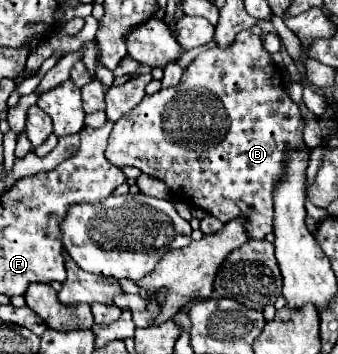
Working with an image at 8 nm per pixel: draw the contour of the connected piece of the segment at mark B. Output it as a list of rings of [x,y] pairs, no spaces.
[[[252,26],[244,32],[240,32],[236,36],[236,42],[222,50],[222,48],[210,48],[206,52],[202,52],[186,70],[184,70],[184,76],[180,80],[178,86],[172,86],[172,88],[164,88],[164,90],[158,90],[156,94],[152,96],[144,96],[144,100],[132,108],[132,112],[128,112],[128,116],[122,116],[114,128],[112,128],[112,134],[110,134],[110,140],[108,140],[108,148],[106,148],[106,158],[118,166],[118,168],[124,168],[124,166],[136,166],[140,168],[144,174],[148,176],[154,176],[158,180],[162,180],[172,196],[176,200],[182,200],[186,204],[192,204],[196,208],[202,208],[206,210],[208,214],[216,216],[218,220],[222,220],[224,224],[232,218],[238,218],[238,216],[246,216],[248,222],[246,222],[246,228],[248,228],[248,236],[250,238],[256,238],[256,240],[264,240],[266,234],[272,232],[272,224],[274,224],[274,190],[276,186],[280,184],[284,172],[286,172],[286,156],[288,152],[292,150],[308,150],[304,138],[302,138],[302,130],[304,130],[304,116],[300,112],[300,106],[294,104],[290,100],[290,96],[286,94],[284,86],[282,86],[282,74],[278,70],[278,66],[274,64],[272,56],[266,52],[266,48],[262,46],[262,38],[260,38],[260,28],[258,26]]]

